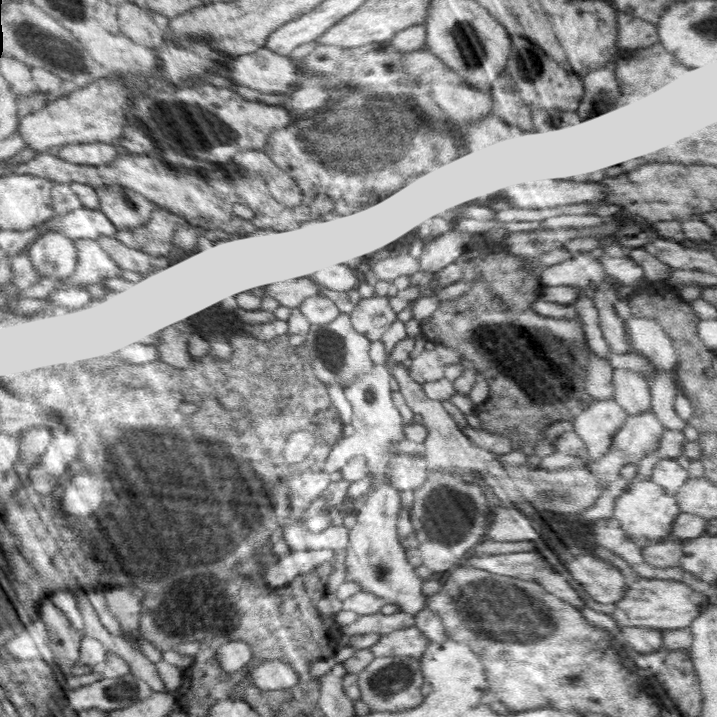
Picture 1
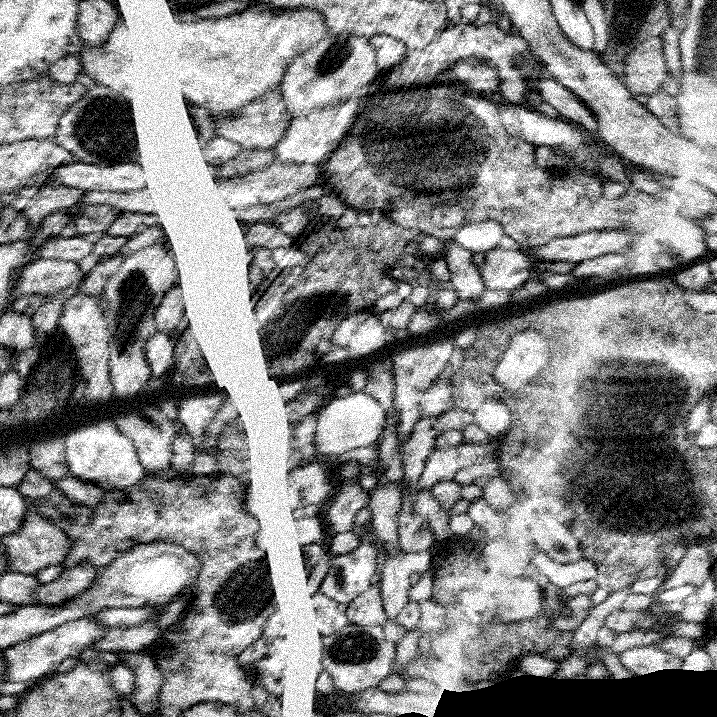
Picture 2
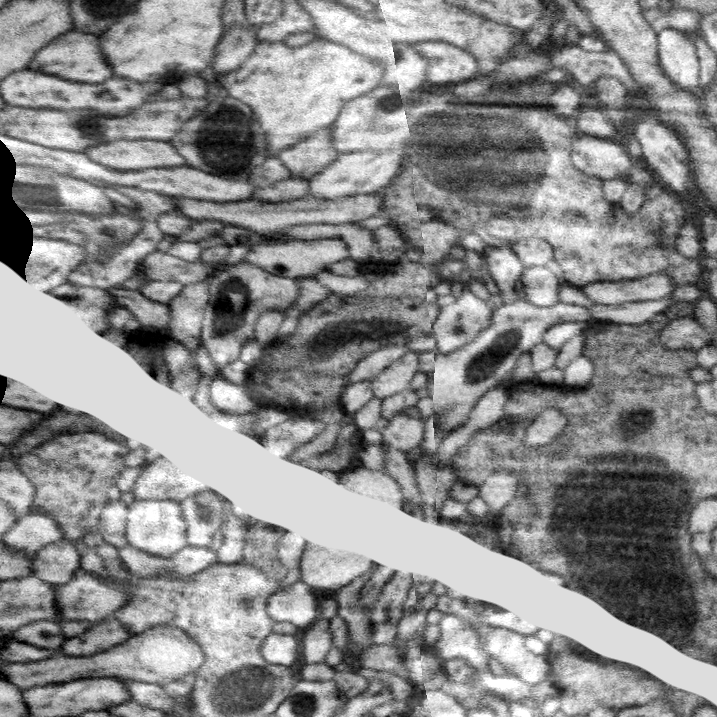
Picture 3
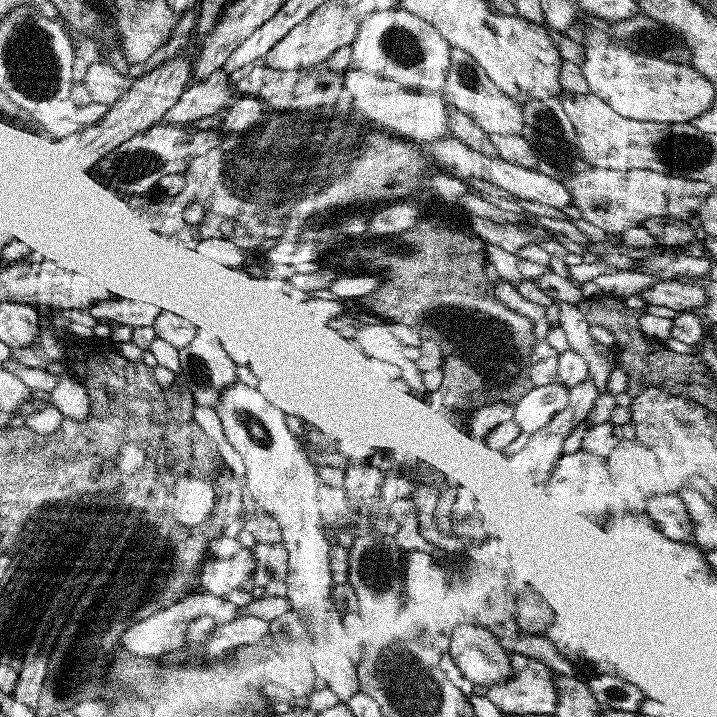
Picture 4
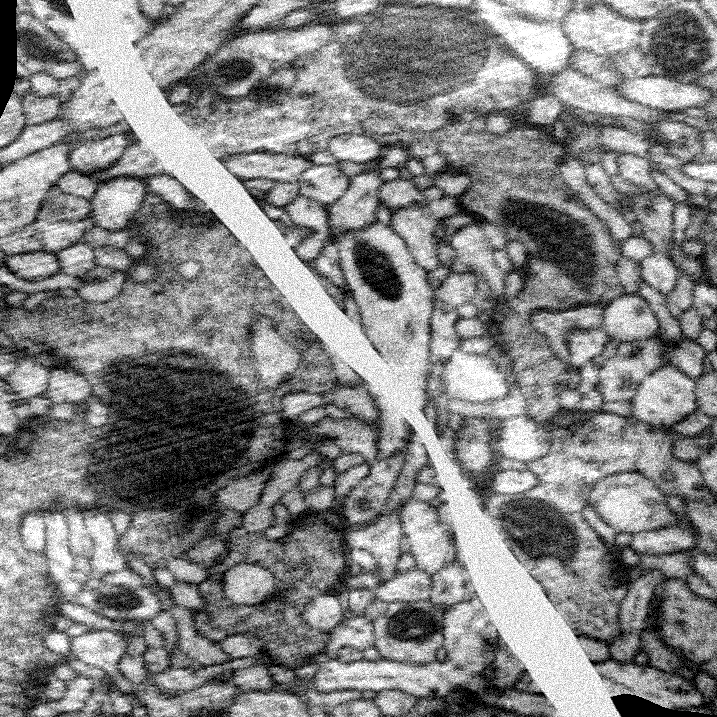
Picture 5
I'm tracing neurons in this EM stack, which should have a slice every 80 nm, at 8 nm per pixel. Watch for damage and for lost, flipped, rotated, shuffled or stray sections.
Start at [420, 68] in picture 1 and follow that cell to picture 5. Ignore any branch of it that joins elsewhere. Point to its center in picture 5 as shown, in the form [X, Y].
[542, 45]

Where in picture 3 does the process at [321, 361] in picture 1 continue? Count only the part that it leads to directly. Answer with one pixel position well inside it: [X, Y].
[502, 265]

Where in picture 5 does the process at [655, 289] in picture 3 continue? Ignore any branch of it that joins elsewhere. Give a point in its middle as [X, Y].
[271, 167]

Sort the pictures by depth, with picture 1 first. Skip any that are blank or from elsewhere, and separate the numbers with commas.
1, 4, 5, 2, 3

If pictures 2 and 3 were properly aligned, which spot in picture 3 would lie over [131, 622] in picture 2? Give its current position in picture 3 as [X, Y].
[136, 692]

